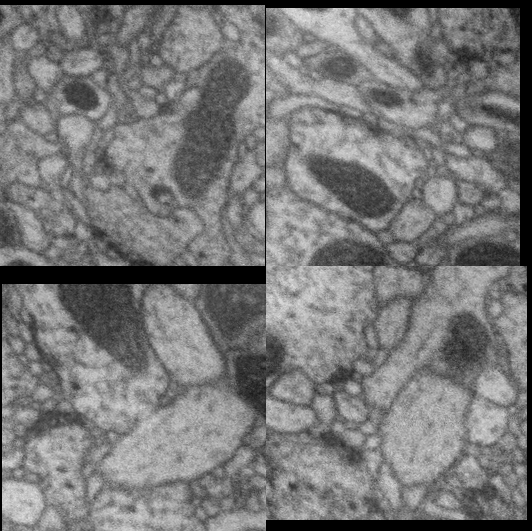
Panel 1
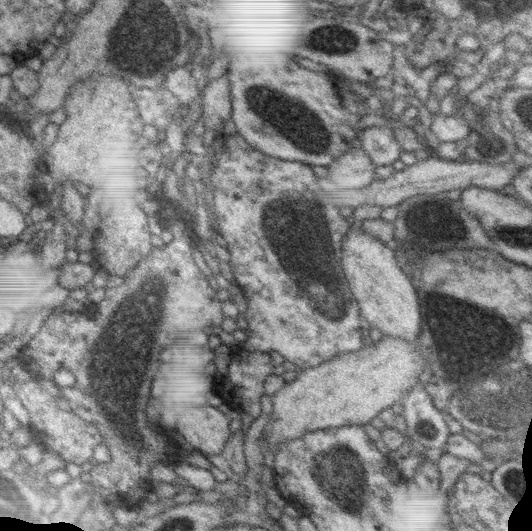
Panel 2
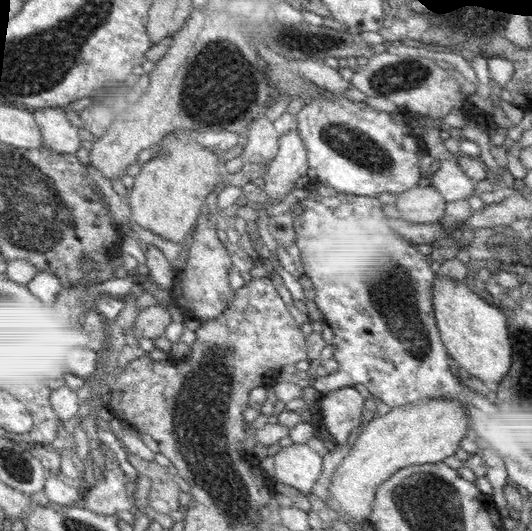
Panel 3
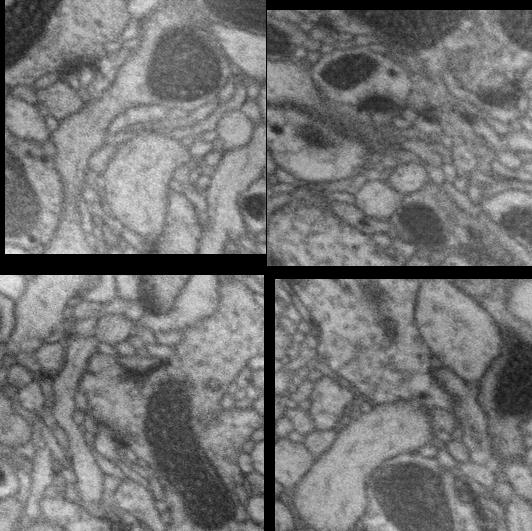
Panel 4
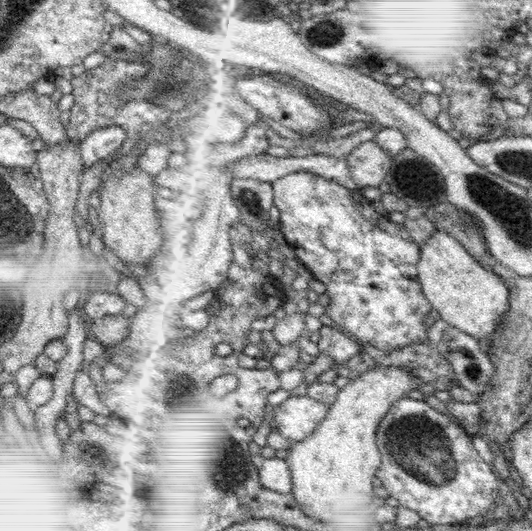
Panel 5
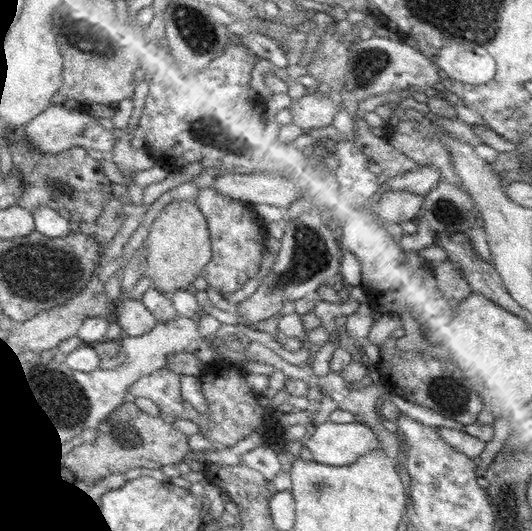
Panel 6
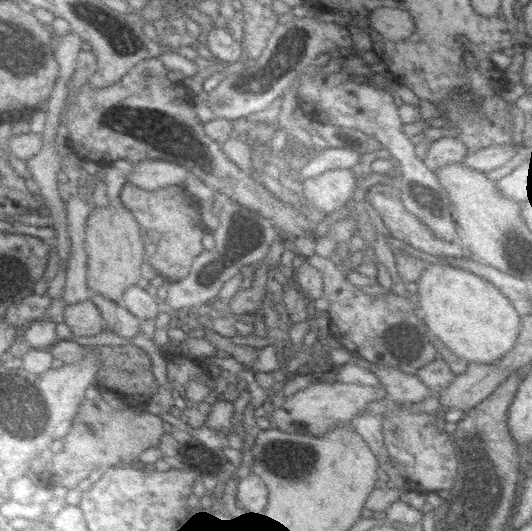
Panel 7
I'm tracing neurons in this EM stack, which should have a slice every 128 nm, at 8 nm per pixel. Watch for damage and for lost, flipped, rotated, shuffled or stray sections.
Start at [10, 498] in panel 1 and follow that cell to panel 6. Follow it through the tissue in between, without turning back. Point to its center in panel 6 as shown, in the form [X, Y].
[332, 444]

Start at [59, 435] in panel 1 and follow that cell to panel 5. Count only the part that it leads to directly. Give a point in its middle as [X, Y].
[338, 346]

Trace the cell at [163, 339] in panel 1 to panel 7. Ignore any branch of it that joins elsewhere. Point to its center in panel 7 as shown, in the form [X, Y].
[474, 321]

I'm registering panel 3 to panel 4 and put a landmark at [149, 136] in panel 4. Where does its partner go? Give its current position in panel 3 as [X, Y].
[183, 159]

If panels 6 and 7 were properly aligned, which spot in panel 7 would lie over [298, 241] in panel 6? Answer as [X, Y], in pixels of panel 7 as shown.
[228, 216]

